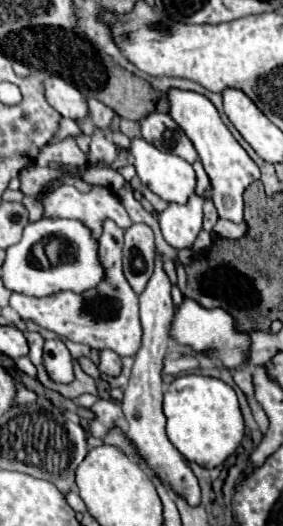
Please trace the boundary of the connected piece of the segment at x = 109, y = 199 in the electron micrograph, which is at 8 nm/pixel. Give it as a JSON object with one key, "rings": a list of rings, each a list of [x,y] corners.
{"rings":[[[61,185],[51,193],[43,193],[43,207],[45,217],[69,217],[69,219],[81,219],[93,233],[93,237],[101,235],[101,227],[105,219],[113,219],[121,229],[127,229],[131,225],[131,219],[121,205],[119,197],[107,189],[107,187],[93,187],[89,193],[79,193],[73,185]]]}

